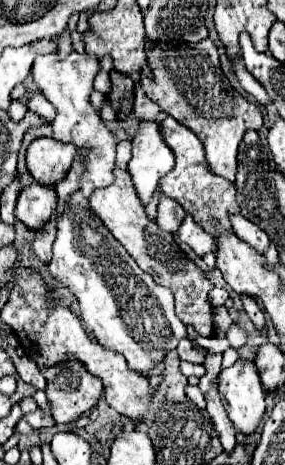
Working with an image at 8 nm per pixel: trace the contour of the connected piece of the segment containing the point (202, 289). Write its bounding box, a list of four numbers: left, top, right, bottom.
[89,140,213,336]

